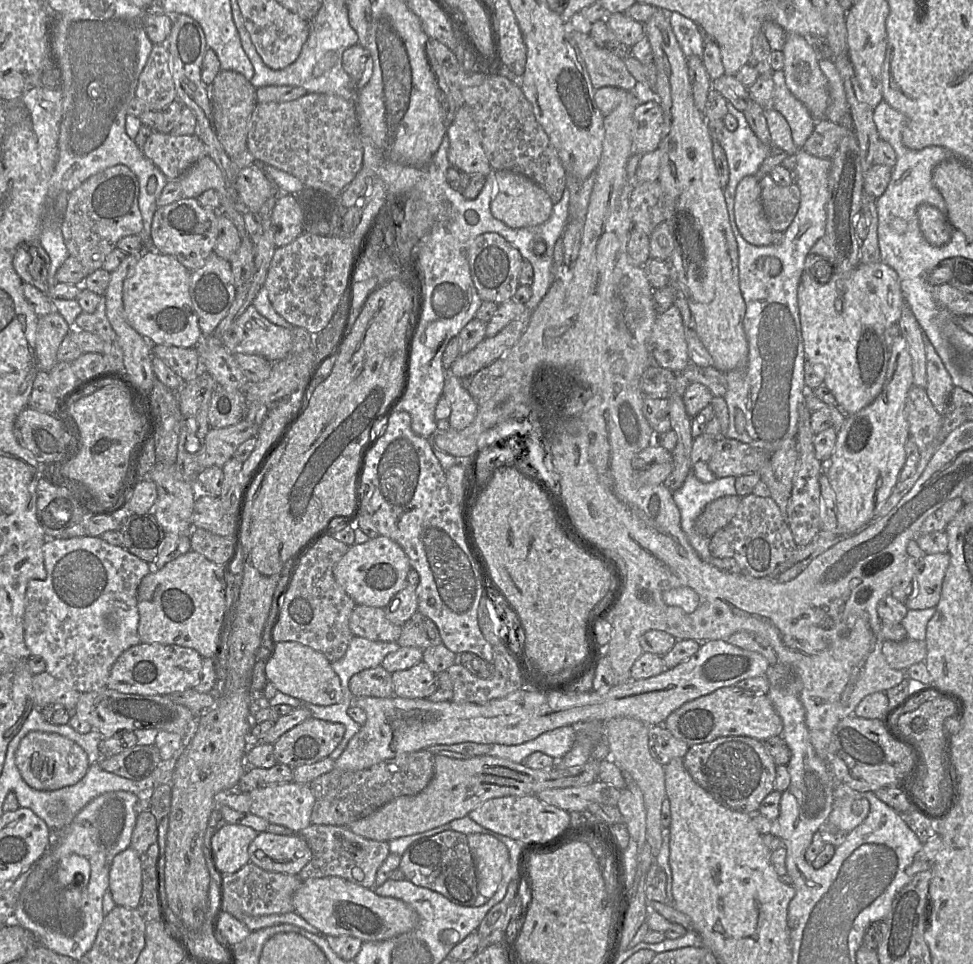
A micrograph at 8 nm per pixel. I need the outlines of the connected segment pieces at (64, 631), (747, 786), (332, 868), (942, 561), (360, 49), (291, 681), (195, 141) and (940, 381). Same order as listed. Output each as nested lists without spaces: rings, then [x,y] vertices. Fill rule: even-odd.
[[[88,535],[69,539],[46,538],[43,555],[46,578],[33,579],[27,585],[25,644],[31,655],[44,660],[45,671],[72,689],[87,693],[105,688],[118,657],[141,643],[138,634],[138,588],[142,579],[151,572],[151,564],[122,546],[111,545],[101,537]]]
[[[745,736],[720,737],[711,742],[689,747],[684,766],[694,781],[717,802],[728,809],[750,816],[759,813],[763,799],[774,790],[776,764],[762,741]]]
[[[311,824],[298,835],[307,842],[312,852],[311,860],[298,875],[302,881],[336,876],[375,891],[377,871],[390,854],[388,842],[367,839],[353,833],[348,827],[336,825]]]
[[[949,553],[923,556],[918,563],[919,570],[913,582],[913,591],[905,602],[908,610],[924,610],[937,606],[949,563]]]
[[[359,43],[344,51],[342,64],[359,91],[367,85],[373,75],[373,58],[369,51]]]
[[[298,642],[275,643],[272,655],[266,661],[265,673],[278,691],[305,702],[328,706],[344,699],[340,678],[332,669],[331,662],[321,652]]]
[[[153,130],[142,151],[169,180],[179,179],[206,155],[206,146],[196,134],[173,135]]]
[[[924,332],[923,341],[926,353],[926,392],[935,409],[943,415],[949,404],[954,385],[941,358]]]

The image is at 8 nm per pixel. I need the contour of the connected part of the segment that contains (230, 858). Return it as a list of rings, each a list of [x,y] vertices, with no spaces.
[[[226,823],[212,837],[212,857],[221,875],[233,874],[249,861],[249,846],[259,832],[242,825]]]

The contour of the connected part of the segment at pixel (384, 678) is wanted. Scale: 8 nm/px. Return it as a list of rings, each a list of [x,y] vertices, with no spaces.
[[[381,665],[354,674],[349,680],[349,689],[356,697],[387,698],[395,695],[392,674]]]

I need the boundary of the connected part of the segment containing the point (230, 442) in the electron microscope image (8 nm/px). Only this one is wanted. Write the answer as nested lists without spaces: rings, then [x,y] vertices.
[[[244,418],[237,424],[224,428],[210,428],[199,456],[200,471],[204,468],[217,466],[222,468],[234,456],[235,451],[243,442],[256,436],[259,427]]]

